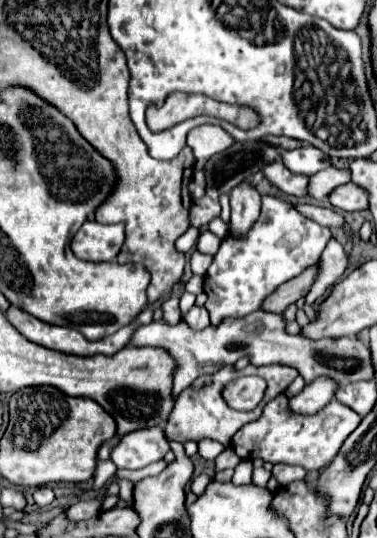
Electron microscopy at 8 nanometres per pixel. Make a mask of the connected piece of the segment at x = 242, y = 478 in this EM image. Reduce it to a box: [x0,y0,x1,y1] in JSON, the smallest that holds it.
[233,460,253,486]

